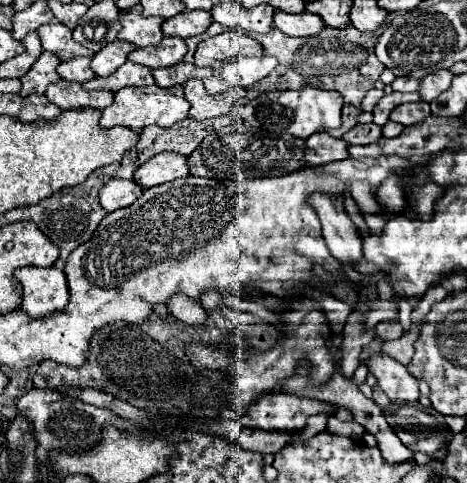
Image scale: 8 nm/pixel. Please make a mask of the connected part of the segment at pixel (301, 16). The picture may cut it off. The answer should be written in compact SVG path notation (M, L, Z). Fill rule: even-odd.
M277 11L273 21L275 21L275 27L281 29L289 37L313 37L325 27L325 23L319 15L313 15L307 11L297 13L297 15Z

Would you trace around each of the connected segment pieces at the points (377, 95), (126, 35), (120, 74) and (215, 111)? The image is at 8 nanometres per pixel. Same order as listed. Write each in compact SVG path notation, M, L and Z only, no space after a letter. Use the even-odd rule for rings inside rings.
M371 89L371 91L367 91L367 95L365 95L363 101L361 101L363 111L373 111L373 105L377 105L379 99L381 99L383 95L385 95L385 93L379 91L379 89Z
M141 5L121 11L119 21L123 25L121 33L117 35L119 41L129 41L137 47L149 47L149 45L159 45L163 39L163 31L161 31L163 19L161 17L143 17Z
M127 61L121 65L113 75L109 77L95 77L83 85L87 91L119 91L123 87L143 87L143 85L153 85L153 75L151 69L137 65L133 61Z
M189 79L185 85L185 99L191 103L189 117L197 121L205 121L211 117L221 117L233 107L233 95L221 93L221 95L209 95L203 87L201 79Z

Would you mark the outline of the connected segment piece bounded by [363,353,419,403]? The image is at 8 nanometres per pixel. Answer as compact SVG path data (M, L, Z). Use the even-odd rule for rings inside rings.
M375 353L369 359L365 359L363 365L369 369L371 375L375 375L377 385L387 393L391 401L401 399L413 403L419 399L417 379L409 373L405 365L401 365L393 357L385 353Z

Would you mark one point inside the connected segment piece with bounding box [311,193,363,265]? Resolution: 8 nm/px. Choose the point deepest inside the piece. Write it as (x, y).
(342, 237)

